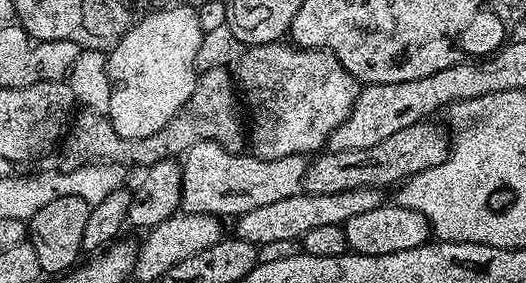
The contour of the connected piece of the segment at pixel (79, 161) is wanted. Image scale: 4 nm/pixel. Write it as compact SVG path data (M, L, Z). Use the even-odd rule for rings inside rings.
M226 68L199 72L191 100L157 134L149 138L121 138L113 130L110 119L104 113L83 110L72 119L61 144L63 152L62 171L68 172L86 164L136 164L139 170L145 170L162 160L174 160L182 157L187 149L198 140L215 140L225 150L241 152L245 148L245 120L239 117L241 96L232 73Z

